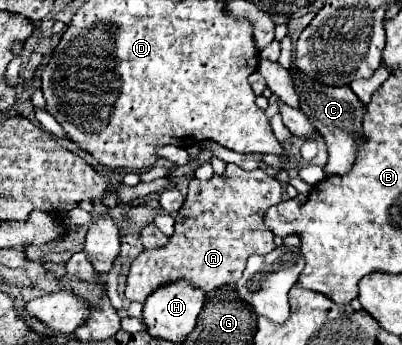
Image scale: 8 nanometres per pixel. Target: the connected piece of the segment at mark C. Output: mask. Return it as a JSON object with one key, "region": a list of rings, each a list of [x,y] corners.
{"region":[[[295,80],[297,94],[301,98],[301,110],[307,114],[307,118],[313,122],[313,126],[323,136],[327,150],[329,150],[329,162],[323,168],[327,176],[343,176],[345,172],[351,172],[355,164],[355,156],[359,154],[359,144],[363,144],[363,116],[365,116],[365,104],[353,94],[349,86],[321,86],[311,80]]]}

